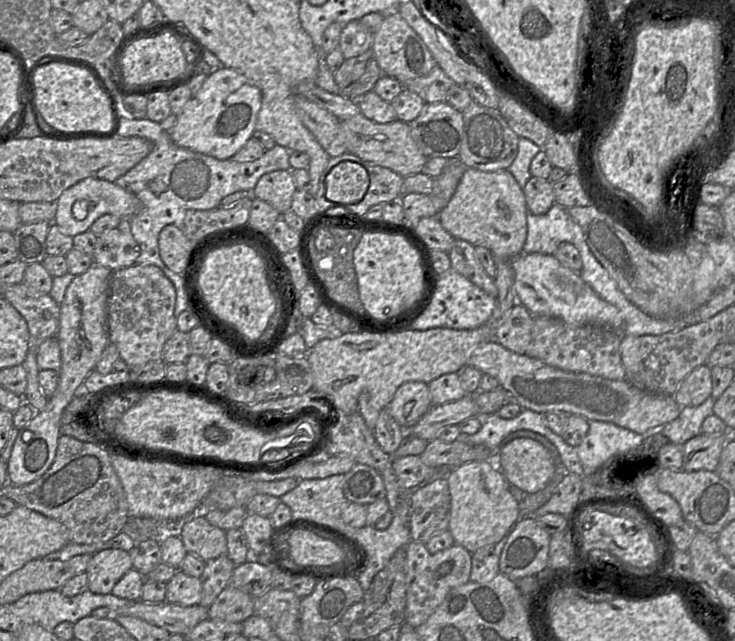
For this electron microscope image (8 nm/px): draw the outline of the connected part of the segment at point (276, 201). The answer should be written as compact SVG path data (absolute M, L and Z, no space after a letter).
M276 170L259 178L251 196L269 203L283 214L290 210L292 197L296 190L291 170Z

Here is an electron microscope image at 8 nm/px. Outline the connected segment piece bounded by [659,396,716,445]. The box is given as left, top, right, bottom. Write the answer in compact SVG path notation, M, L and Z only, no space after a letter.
M709 396L698 406L682 407L676 419L659 428L661 433L669 439L668 443L683 445L689 439L702 433L702 423L706 417L713 414L715 400Z

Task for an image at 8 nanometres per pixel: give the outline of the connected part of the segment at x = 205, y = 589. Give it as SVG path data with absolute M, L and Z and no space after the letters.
M227 554L205 562L200 577L202 585L200 605L209 609L216 597L230 584L234 568L235 564Z

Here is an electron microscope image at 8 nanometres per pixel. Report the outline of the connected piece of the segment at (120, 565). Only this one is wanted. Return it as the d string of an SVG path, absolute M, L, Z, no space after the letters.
M110 548L96 552L85 571L88 590L94 594L110 594L115 584L132 568L128 551Z

